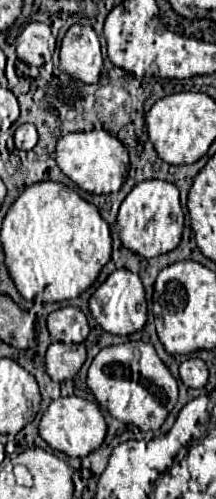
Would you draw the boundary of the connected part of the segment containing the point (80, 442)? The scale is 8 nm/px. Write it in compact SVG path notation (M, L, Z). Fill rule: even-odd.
M65 396L53 400L43 412L39 422L39 434L53 450L61 450L67 456L87 456L103 444L107 424L95 402L89 402L79 396Z

